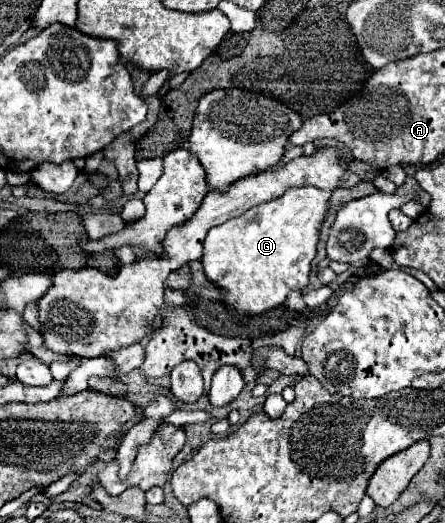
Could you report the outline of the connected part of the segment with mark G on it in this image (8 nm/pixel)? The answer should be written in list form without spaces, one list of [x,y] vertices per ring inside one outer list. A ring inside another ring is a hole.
[[[301,186],[293,190],[285,190],[281,198],[273,198],[253,210],[247,210],[243,216],[227,220],[209,230],[203,242],[203,270],[209,280],[213,280],[223,296],[225,304],[241,314],[263,314],[275,306],[279,306],[289,292],[303,290],[309,284],[311,260],[315,258],[315,246],[319,242],[321,226],[325,222],[329,210],[329,192],[319,190],[315,186]]]

